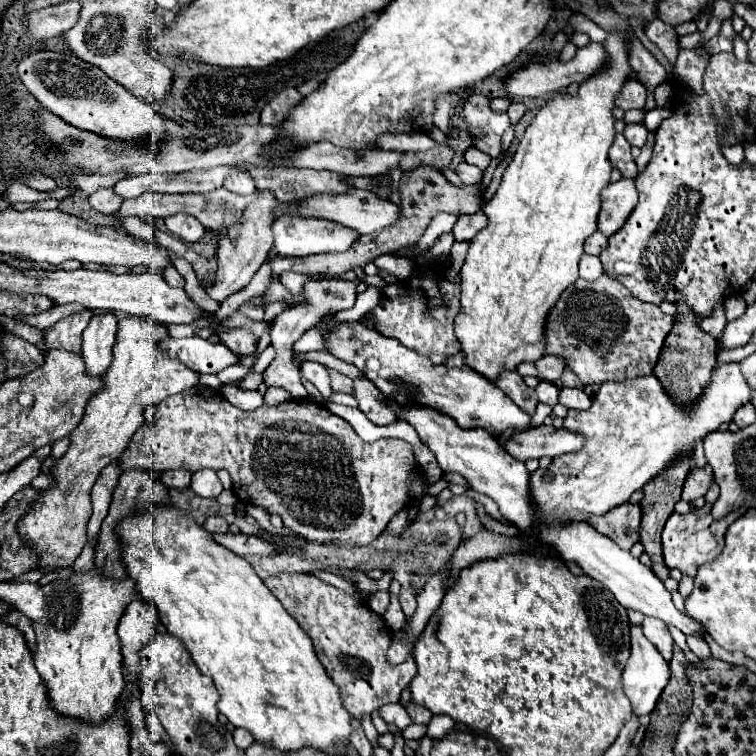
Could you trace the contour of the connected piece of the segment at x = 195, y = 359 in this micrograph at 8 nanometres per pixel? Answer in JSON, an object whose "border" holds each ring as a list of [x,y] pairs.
{"border":[[[198,336],[192,338],[168,338],[162,350],[170,356],[196,370],[198,374],[216,374],[232,364],[238,364],[238,356],[222,344],[212,344]]]}

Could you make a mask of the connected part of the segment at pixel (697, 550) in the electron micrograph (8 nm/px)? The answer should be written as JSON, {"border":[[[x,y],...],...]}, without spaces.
{"border":[[[744,506],[742,510],[734,510],[730,512],[728,516],[720,518],[720,520],[714,520],[710,514],[706,516],[696,516],[694,512],[688,512],[688,514],[678,514],[674,512],[664,530],[662,530],[662,546],[664,546],[664,562],[668,568],[678,568],[684,576],[696,576],[696,570],[712,560],[714,556],[718,556],[722,552],[722,546],[724,546],[724,534],[726,534],[726,528],[736,520],[740,518],[744,512],[748,510],[748,506]]]}

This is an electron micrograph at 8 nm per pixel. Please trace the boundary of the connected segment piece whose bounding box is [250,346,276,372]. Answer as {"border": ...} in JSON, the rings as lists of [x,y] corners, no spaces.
{"border":[[[268,346],[260,356],[258,356],[258,360],[252,364],[252,368],[250,368],[250,372],[258,372],[258,368],[262,370],[266,370],[268,368],[268,364],[274,360],[274,356],[276,356],[276,352],[274,352],[274,348],[272,346]]]}

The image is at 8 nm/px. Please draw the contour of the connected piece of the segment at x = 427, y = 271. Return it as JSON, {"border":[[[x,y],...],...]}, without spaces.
{"border":[[[440,262],[414,266],[412,276],[402,282],[406,294],[398,298],[380,298],[380,304],[370,310],[374,330],[382,336],[394,336],[404,346],[418,350],[432,364],[444,364],[448,356],[460,352],[460,344],[454,336],[454,316],[460,310],[460,286],[454,286]]]}

